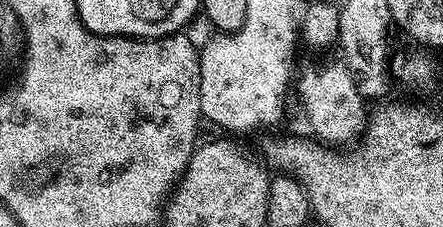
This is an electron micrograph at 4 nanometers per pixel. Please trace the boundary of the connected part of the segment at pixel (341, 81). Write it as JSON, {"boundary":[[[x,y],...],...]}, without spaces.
{"boundary":[[[317,57],[305,61],[297,69],[295,91],[299,93],[299,101],[305,117],[322,144],[331,147],[343,147],[355,142],[369,127],[369,113],[366,113],[366,100],[360,94],[354,75],[344,60],[340,58]]]}

